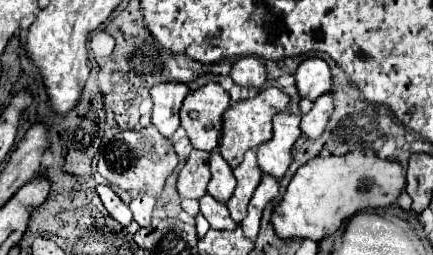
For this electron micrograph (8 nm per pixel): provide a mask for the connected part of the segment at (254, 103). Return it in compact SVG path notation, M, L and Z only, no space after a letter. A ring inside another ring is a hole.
M267 88L261 90L255 98L247 98L241 102L233 102L229 110L223 114L223 136L219 142L219 154L227 160L231 168L237 168L243 162L243 156L251 148L259 148L259 144L265 144L271 140L271 128L273 118L279 112L285 112L291 104L291 98L285 92L279 92L279 88Z

